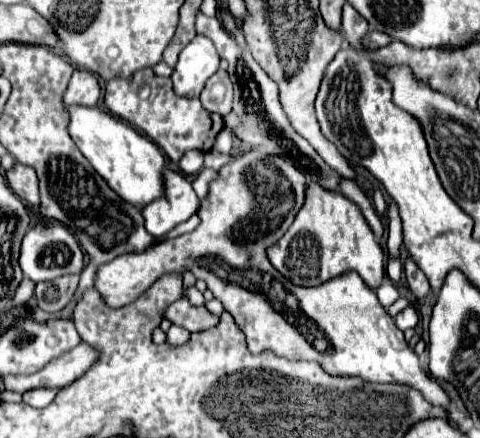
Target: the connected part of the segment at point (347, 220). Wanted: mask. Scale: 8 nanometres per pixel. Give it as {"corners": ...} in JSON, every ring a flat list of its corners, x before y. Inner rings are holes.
{"corners":[[308,183,306,203,298,211,288,231,268,247,270,263,294,285,316,287,346,271,356,271,370,289,376,289,384,279,384,253,374,239,372,229,362,217,356,203,340,195,338,191,320,189,316,183]]}

